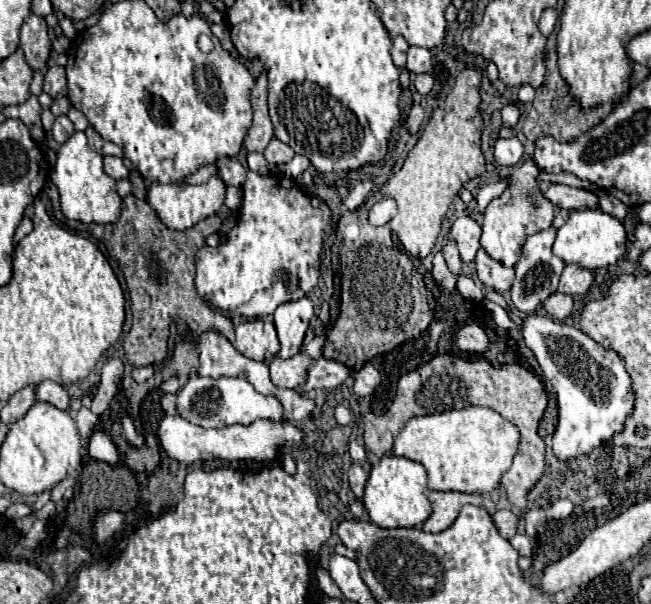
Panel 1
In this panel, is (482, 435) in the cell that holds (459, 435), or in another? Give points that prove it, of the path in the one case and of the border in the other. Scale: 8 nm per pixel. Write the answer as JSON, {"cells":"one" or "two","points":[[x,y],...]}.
{"cells":"one","points":[[470,436]]}

